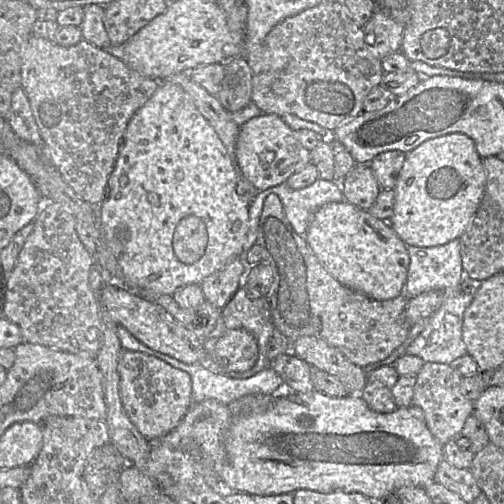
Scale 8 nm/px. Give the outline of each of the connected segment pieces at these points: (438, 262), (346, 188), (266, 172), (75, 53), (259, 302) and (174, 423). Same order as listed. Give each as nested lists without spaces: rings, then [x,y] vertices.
[[[460,239],[434,247],[406,246],[410,262],[404,294],[413,298],[423,292],[438,289],[445,292],[440,307],[429,317],[428,324],[406,349],[407,355],[418,356],[424,362],[450,364],[466,354],[467,348],[462,338],[464,312],[470,305],[473,294],[465,282]]]
[[[356,164],[349,173],[337,181],[345,201],[368,210],[382,190],[373,171],[367,164]]]
[[[262,113],[239,127],[235,160],[239,172],[257,191],[262,191],[285,182],[289,176],[303,169],[310,163],[310,151],[294,137],[293,130],[281,116]]]
[[[32,35],[27,40],[21,59],[21,87],[29,99],[43,146],[47,148],[51,161],[84,201],[100,205],[128,122],[153,95],[160,82],[131,69],[116,55],[85,39],[69,47]]]
[[[241,286],[228,304],[222,309],[220,320],[228,329],[245,329],[251,332],[257,340],[258,358],[255,365],[250,370],[245,372],[225,372],[220,368],[217,368],[215,371],[235,379],[248,379],[270,367],[272,360],[268,357],[268,339],[272,330],[275,331],[278,329],[275,327],[272,320],[268,297],[252,298],[247,293],[245,287]]]
[[[123,350],[118,372],[122,404],[131,422],[148,441],[176,428],[193,404],[188,373],[156,357]]]

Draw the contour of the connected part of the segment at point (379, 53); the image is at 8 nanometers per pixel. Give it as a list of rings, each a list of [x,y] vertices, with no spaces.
[[[374,12],[362,27],[365,42],[371,52],[379,59],[401,50],[405,25],[388,16]]]

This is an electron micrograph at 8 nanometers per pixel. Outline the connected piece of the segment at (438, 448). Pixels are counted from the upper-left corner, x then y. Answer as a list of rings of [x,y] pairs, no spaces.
[[[313,391],[309,393],[284,393],[278,397],[248,395],[229,403],[232,412],[232,421],[226,436],[226,461],[220,471],[220,479],[225,488],[237,493],[259,496],[280,494],[293,494],[297,490],[305,489],[323,494],[333,492],[360,493],[374,502],[381,502],[402,487],[426,487],[434,482],[438,465],[444,459],[442,445],[429,431],[423,410],[417,406],[396,408],[391,413],[378,413],[371,410],[361,395],[348,395],[345,397],[331,397]]]

